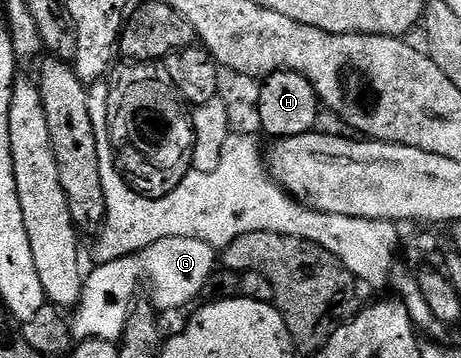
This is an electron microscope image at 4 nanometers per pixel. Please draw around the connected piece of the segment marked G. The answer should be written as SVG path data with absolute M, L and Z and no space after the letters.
M174 237L173 239L161 239L149 247L145 247L140 253L131 253L128 257L122 257L116 261L104 261L96 264L91 274L83 277L83 290L79 296L79 304L74 306L75 321L70 322L71 336L76 342L93 339L105 339L118 342L125 331L127 317L131 313L131 306L136 300L139 288L144 285L147 288L146 296L156 310L179 309L187 305L207 285L211 272L217 269L217 250L209 243L201 239L189 239L188 237Z

